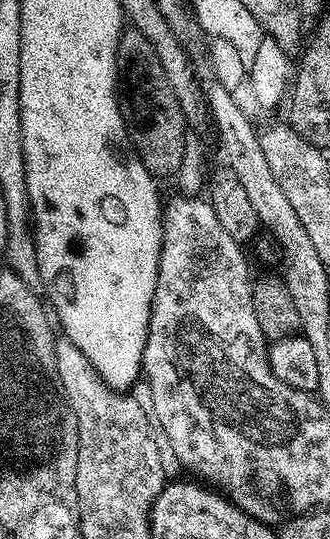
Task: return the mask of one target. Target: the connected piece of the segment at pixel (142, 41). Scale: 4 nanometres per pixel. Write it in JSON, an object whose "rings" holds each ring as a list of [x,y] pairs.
{"rings":[[[133,29],[123,30],[118,42],[118,94],[126,132],[142,164],[155,177],[177,176],[180,161],[184,161],[188,124],[172,85],[168,85],[164,65],[160,65],[160,57],[152,49],[152,41]]]}

